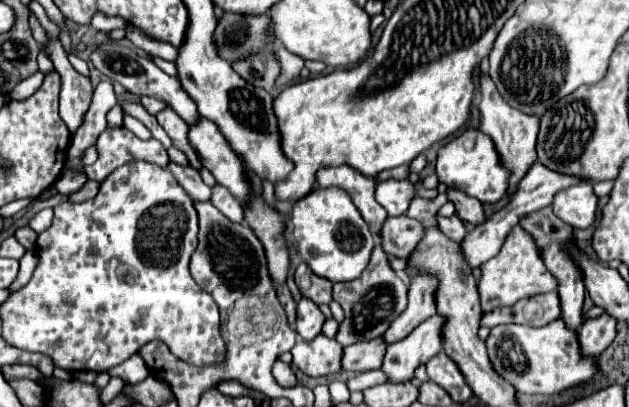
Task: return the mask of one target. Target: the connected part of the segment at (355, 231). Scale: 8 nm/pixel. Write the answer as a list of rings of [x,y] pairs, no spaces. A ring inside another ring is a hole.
[[[339,187],[311,189],[311,195],[307,193],[303,199],[293,203],[291,223],[297,251],[315,275],[331,281],[351,281],[363,273],[375,247],[375,235],[371,235],[347,191]]]

